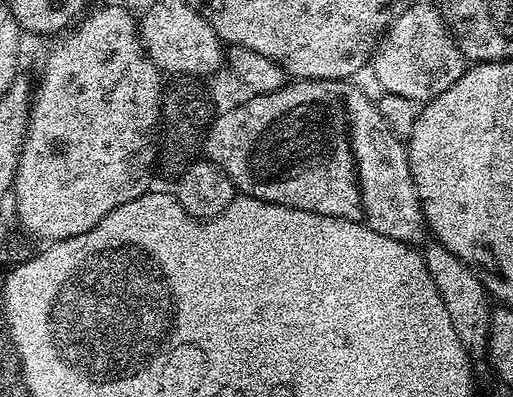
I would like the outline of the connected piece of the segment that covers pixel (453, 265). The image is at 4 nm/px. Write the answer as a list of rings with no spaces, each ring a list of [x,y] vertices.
[[[438,241],[429,243],[422,248],[421,254],[433,277],[433,285],[437,285],[437,293],[441,293],[441,301],[445,301],[449,321],[453,321],[453,329],[457,329],[457,337],[461,337],[461,345],[467,356],[472,361],[486,360],[493,300],[481,285],[477,273],[473,273],[473,269],[469,269],[469,265],[465,265],[465,261],[461,261],[456,255],[449,253],[449,249],[445,249]]]

